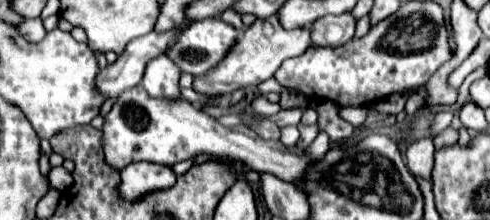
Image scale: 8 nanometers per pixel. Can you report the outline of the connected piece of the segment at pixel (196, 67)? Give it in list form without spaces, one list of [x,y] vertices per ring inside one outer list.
[[[207,18],[207,20],[195,20],[189,24],[189,28],[179,36],[177,44],[167,52],[167,56],[181,68],[181,72],[189,72],[193,76],[205,76],[215,66],[223,62],[223,58],[229,54],[229,50],[237,42],[237,30],[227,24],[221,18]]]

